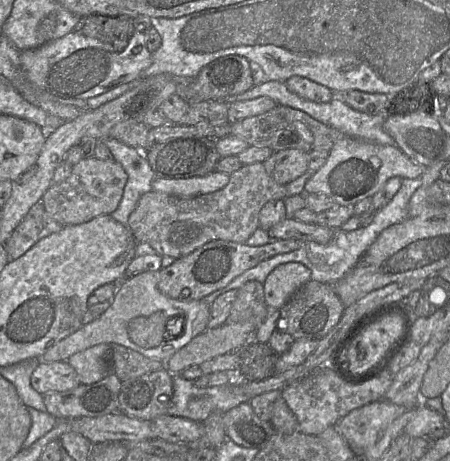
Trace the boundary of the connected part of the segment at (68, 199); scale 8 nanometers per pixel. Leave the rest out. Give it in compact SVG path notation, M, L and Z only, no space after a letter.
M85 158L72 167L71 174L63 182L51 185L40 202L48 215L60 225L82 224L101 215L110 215L116 210L127 178L127 173L115 160Z

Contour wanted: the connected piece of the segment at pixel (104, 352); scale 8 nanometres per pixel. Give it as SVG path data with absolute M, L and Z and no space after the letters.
M99 344L72 355L67 363L78 375L81 384L94 384L111 372L111 346Z

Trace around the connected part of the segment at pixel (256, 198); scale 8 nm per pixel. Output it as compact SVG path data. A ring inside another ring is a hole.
M261 162L242 165L229 177L229 182L224 188L193 198L181 198L154 190L146 192L140 197L129 216L129 230L137 242L148 243L160 256L171 256L174 259L186 256L207 242L214 240L246 243L259 227L259 214L262 207L271 200L284 200L286 186L276 183L266 172Z

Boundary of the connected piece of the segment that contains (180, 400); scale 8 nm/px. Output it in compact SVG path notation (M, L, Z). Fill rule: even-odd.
M239 369L234 370L232 379L226 385L214 387L199 387L193 380L187 380L181 374L173 375L173 396L167 415L188 418L196 422L204 421L213 412L226 412L240 403L249 402L250 399L243 394L240 386L246 380L242 378Z

